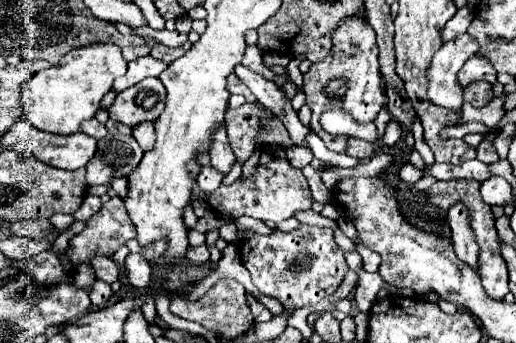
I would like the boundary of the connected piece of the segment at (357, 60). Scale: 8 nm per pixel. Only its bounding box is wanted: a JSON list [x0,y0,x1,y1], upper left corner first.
[302,16,384,152]

